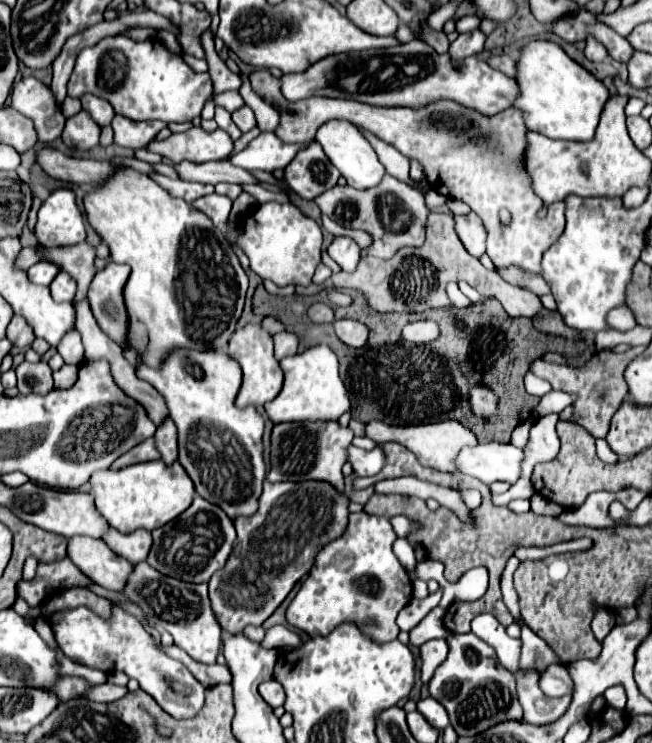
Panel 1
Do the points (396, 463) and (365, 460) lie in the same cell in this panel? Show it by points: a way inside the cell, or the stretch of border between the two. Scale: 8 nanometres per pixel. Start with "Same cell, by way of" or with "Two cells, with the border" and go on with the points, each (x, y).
Two cells, with the border (358, 476), (374, 477), (385, 468), (387, 458), (382, 446)

